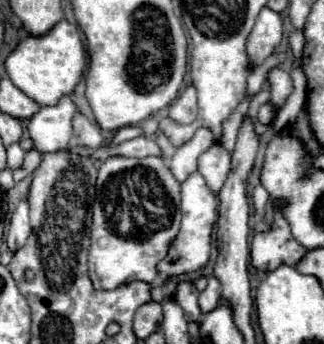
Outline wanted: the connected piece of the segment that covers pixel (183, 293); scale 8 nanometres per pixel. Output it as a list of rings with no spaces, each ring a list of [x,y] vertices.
[[[181,281],[177,285],[177,293],[175,293],[175,301],[183,307],[185,311],[185,319],[187,321],[195,321],[195,323],[201,323],[201,309],[199,309],[199,303],[197,303],[197,297],[199,297],[199,291],[195,289],[193,283],[187,283],[187,281]]]

